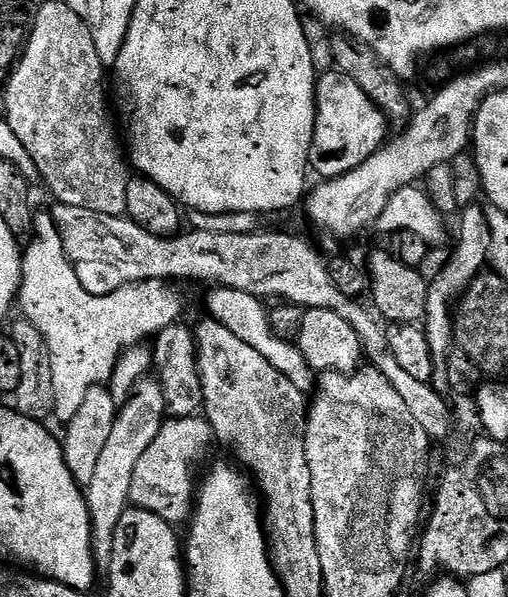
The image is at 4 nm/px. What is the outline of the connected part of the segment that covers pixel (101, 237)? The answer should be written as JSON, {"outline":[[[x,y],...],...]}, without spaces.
{"outline":[[[62,204],[52,207],[49,213],[61,236],[61,244],[68,258],[80,267],[108,266],[119,280],[127,284],[188,278],[191,282],[215,282],[211,284],[249,292],[261,300],[275,298],[271,300],[282,300],[308,310],[329,308],[329,312],[337,312],[337,316],[353,324],[353,332],[357,332],[363,341],[366,361],[379,370],[389,380],[389,384],[393,384],[401,400],[405,400],[408,405],[413,420],[421,424],[428,438],[438,440],[450,432],[451,410],[434,390],[434,385],[413,380],[413,376],[408,376],[401,369],[401,364],[397,364],[397,359],[389,349],[387,332],[380,319],[370,309],[367,311],[362,301],[345,296],[345,292],[334,286],[333,280],[329,280],[327,262],[319,259],[318,252],[303,239],[293,234],[278,234],[266,228],[260,228],[254,234],[188,229],[174,238],[159,238],[126,216],[105,216],[105,212]]]}

